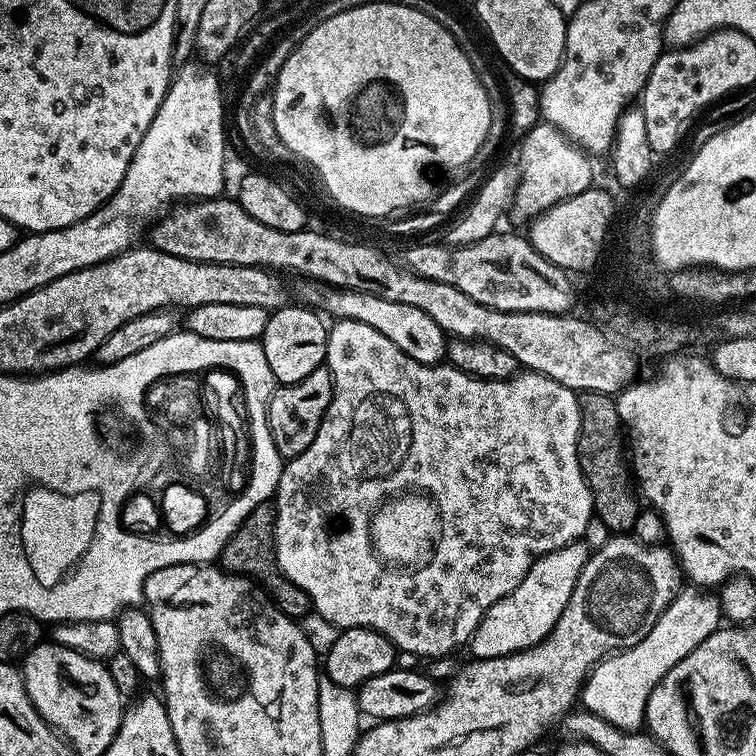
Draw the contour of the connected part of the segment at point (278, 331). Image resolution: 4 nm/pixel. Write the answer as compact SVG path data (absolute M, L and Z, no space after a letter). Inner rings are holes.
M292 307L275 309L269 315L262 337L266 362L270 362L270 370L274 370L277 385L302 382L306 374L325 367L328 358L329 325L324 324L325 317L311 307L308 307L309 309Z

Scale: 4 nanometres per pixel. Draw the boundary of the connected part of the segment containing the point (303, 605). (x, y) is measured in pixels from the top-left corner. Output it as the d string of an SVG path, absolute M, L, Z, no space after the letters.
M271 503L258 506L244 519L242 526L230 538L230 542L226 542L218 564L225 572L235 572L239 575L249 577L256 582L265 582L264 580L268 580L269 585L267 584L267 587L270 589L272 603L282 609L287 616L301 618L312 612L312 603L303 590L291 584L284 576L278 574L278 569L274 563L274 552L270 547L274 540L275 531L275 507Z

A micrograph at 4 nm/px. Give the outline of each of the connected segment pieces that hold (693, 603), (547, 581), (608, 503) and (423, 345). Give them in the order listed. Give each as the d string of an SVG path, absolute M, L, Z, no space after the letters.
M681 590L676 593L658 622L654 622L650 634L646 634L638 646L605 656L588 673L582 689L582 704L584 700L583 707L587 711L623 732L630 733L645 727L644 711L654 686L658 686L658 682L662 682L662 678L666 678L670 669L678 666L678 662L682 662L690 650L694 650L721 627L719 595L691 591Z
M583 539L558 550L550 550L550 554L542 554L542 558L526 570L526 578L522 578L506 598L498 598L498 602L486 610L472 635L471 655L477 660L493 660L524 652L543 642L554 630L558 618L562 618L562 610L566 610L566 602L570 602L570 594L574 594L574 586L578 586L578 574L582 574L582 566L586 566L589 555L590 549Z
M582 392L577 395L579 402L579 468L586 478L587 486L591 491L593 513L595 517L603 522L609 533L626 534L632 531L633 524L640 511L637 504L637 495L632 485L632 476L626 461L626 454L622 452L624 447L624 431L620 422L616 401L605 392Z
M319 282L313 283L311 287L313 292L311 303L321 313L329 317L332 315L336 320L366 322L366 326L374 326L378 334L386 334L386 338L390 338L390 342L394 342L398 350L402 350L410 358L423 364L439 364L445 359L448 340L445 332L438 326L438 322L430 318L430 314L422 314L422 310L417 310L415 306L386 302L386 298L378 298L365 292L351 292L348 288L334 288Z

